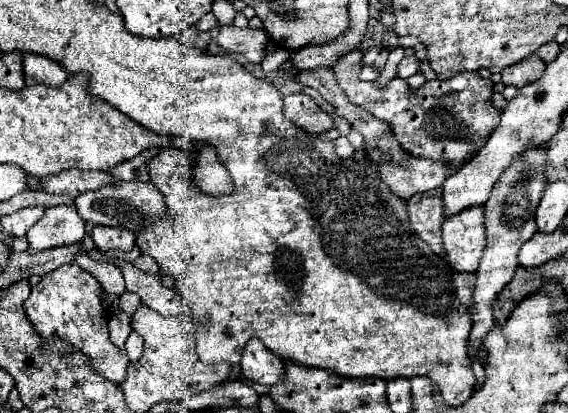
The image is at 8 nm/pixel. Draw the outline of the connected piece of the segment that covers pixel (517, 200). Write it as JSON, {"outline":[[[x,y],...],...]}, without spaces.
{"outline":[[[529,150],[529,154],[525,154],[525,158],[517,158],[517,162],[513,162],[513,166],[507,170],[507,174],[501,176],[501,182],[497,182],[489,202],[483,208],[487,244],[485,244],[485,254],[483,254],[479,270],[477,270],[473,302],[469,306],[473,328],[471,328],[471,336],[467,342],[467,356],[477,358],[481,364],[485,364],[485,360],[487,360],[487,348],[483,346],[483,338],[495,324],[493,304],[495,304],[499,292],[513,280],[513,274],[517,268],[517,250],[527,240],[531,240],[533,234],[537,232],[535,208],[537,208],[541,194],[545,190],[545,184],[547,184],[545,176],[543,176],[545,158],[547,158],[547,150]]]}

